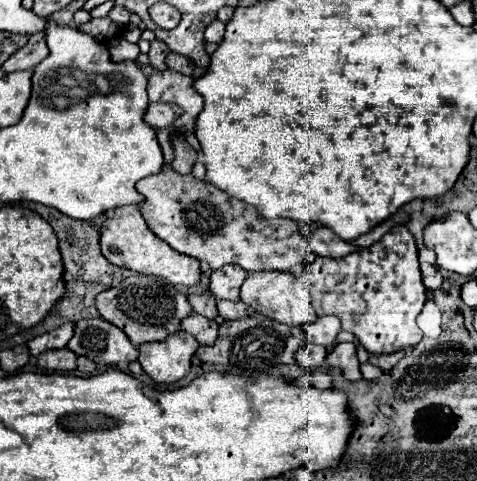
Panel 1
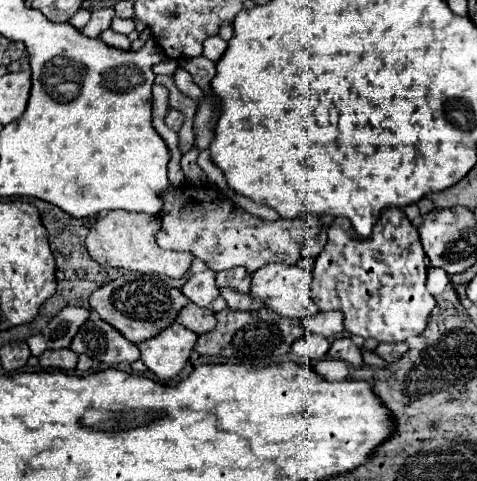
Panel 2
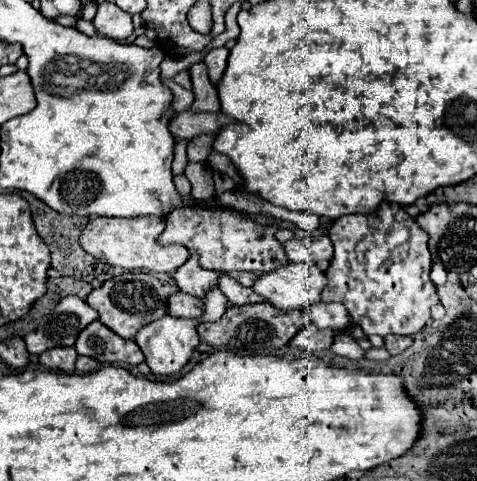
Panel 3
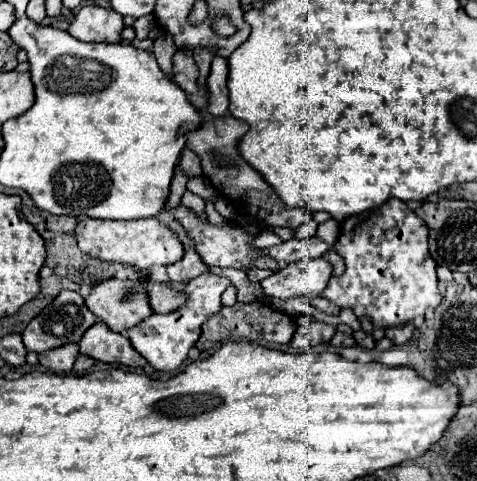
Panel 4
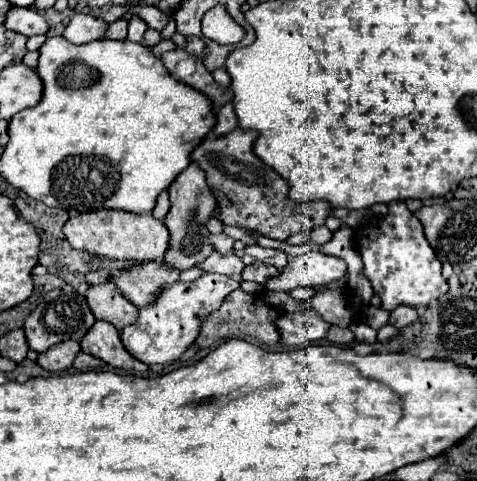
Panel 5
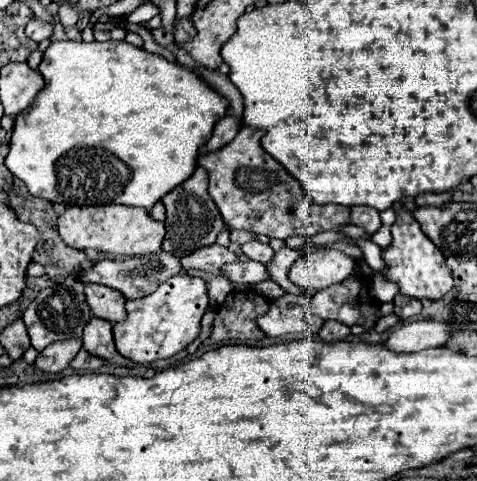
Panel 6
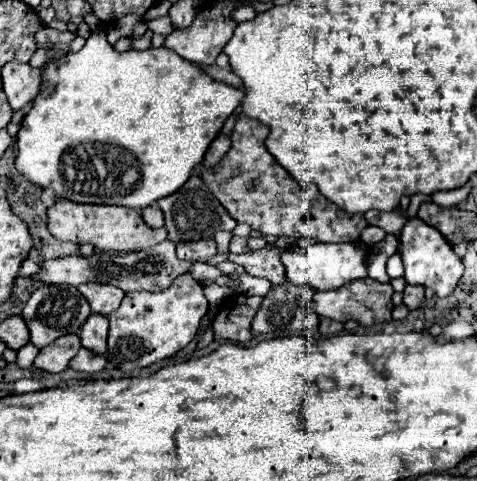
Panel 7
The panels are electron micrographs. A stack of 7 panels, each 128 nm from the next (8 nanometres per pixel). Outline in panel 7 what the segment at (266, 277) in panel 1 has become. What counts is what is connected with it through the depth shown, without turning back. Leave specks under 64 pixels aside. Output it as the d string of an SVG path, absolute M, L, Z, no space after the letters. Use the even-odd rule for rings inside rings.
M314 244L306 250L288 250L282 256L286 266L286 276L292 284L310 286L314 290L332 290L344 286L354 278L364 278L366 270L366 254L352 244Z

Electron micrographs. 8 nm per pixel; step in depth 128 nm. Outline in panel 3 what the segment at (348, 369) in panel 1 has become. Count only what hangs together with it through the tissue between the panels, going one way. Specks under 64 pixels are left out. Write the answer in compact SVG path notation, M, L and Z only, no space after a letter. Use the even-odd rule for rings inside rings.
M336 334L334 336L334 344L332 344L332 352L338 356L346 356L350 360L360 360L364 356L364 350L358 346L358 342L354 338L350 338L348 334Z

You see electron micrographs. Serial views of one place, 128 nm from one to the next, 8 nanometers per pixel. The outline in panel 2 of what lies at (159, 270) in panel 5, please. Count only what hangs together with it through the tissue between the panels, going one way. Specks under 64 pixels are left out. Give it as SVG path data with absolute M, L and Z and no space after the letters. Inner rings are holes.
M192 302L184 306L184 312L180 312L176 322L186 326L188 330L196 332L198 336L202 336L206 332L212 332L216 328L214 312L210 308L196 308L196 304L192 304Z

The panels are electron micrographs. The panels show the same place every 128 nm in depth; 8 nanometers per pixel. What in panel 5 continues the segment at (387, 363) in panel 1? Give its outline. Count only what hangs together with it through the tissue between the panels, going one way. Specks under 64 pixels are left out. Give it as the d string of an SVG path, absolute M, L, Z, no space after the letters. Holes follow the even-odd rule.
M398 306L392 314L390 314L390 326L394 326L398 332L402 332L404 328L412 326L418 320L418 314L414 308L408 306Z

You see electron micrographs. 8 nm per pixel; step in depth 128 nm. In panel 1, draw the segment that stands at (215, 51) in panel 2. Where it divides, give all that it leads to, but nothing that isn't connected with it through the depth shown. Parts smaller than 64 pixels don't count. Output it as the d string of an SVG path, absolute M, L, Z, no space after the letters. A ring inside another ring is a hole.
M214 20L208 28L206 28L206 40L208 42L220 42L222 40L222 36L224 36L224 30L226 30L226 24L224 22L220 22L220 20Z

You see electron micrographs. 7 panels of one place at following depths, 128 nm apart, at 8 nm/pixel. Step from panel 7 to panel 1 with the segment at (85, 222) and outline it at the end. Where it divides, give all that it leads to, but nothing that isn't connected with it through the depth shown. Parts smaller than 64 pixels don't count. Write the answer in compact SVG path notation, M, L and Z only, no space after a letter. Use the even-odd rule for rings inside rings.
M122 206L110 214L110 218L104 222L102 232L100 232L100 248L102 248L104 258L108 258L108 262L112 262L116 266L124 266L124 268L140 272L140 274L162 276L164 280L168 280L172 284L194 286L200 282L200 276L202 276L200 262L196 258L176 252L164 240L156 238L154 232L146 226L146 222L136 206Z

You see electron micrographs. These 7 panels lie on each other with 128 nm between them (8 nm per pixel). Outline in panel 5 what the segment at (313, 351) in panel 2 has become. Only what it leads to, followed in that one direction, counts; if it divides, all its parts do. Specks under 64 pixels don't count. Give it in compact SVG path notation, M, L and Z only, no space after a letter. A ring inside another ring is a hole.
M312 308L280 316L280 338L282 344L290 348L300 348L308 342L322 340L328 334L328 328L330 324L324 322Z

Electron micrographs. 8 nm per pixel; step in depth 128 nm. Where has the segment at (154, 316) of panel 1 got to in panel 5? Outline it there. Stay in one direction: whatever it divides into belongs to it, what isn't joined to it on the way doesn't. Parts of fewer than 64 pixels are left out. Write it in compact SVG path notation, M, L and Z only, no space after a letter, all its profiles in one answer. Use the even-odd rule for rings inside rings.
M114 282L94 284L86 294L88 306L96 320L106 320L122 330L128 324L134 324L138 318L138 306L134 306Z

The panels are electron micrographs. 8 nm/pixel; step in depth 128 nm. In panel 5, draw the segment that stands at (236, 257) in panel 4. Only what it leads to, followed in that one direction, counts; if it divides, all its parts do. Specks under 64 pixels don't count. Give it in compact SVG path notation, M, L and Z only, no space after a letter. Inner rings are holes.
M210 234L210 238L208 238L210 242L212 242L212 246L214 246L214 250L218 252L218 254L230 254L232 252L232 244L234 244L234 240L230 238L230 236L226 236L226 234Z

